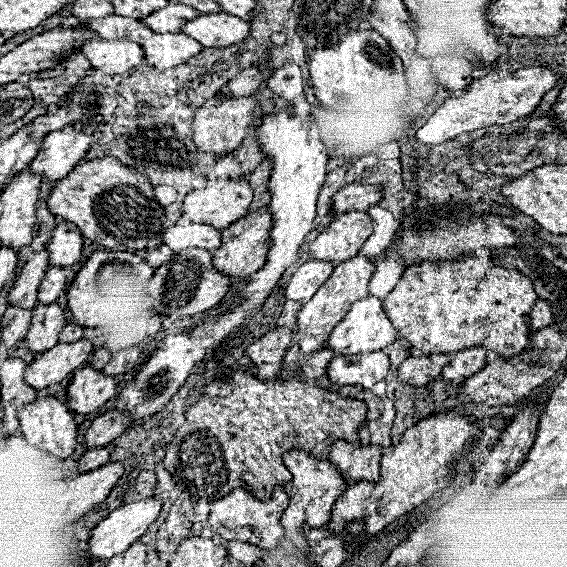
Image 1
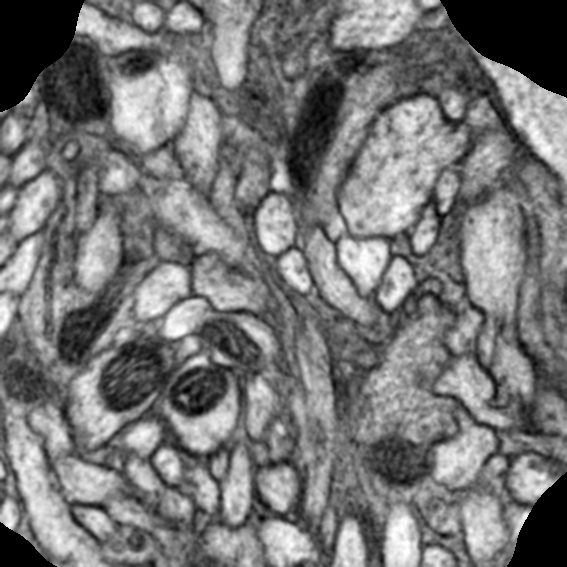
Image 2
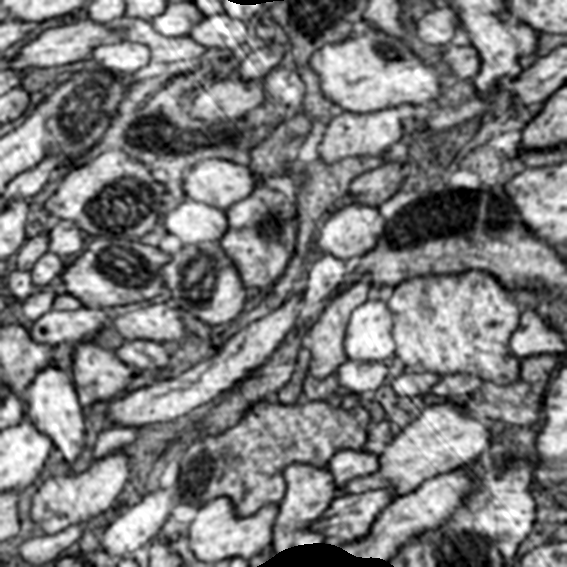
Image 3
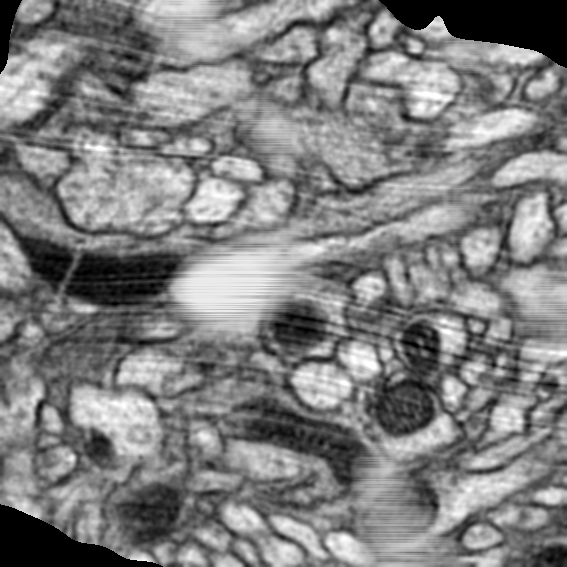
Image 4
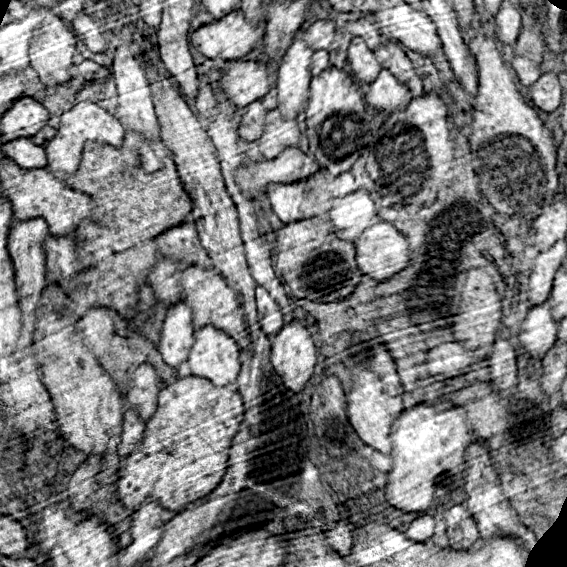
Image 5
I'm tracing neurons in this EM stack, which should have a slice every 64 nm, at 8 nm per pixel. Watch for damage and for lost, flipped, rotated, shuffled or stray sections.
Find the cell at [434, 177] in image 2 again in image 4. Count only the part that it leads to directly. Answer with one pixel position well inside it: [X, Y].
[106, 187]

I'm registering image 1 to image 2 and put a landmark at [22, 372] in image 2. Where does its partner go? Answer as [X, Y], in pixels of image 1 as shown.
[94, 107]

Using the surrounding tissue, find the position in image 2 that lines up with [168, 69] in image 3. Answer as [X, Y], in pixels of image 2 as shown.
[37, 282]

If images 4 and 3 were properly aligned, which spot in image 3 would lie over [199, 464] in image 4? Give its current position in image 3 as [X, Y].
[285, 67]

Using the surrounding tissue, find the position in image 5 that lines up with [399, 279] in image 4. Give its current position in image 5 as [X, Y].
[278, 167]

